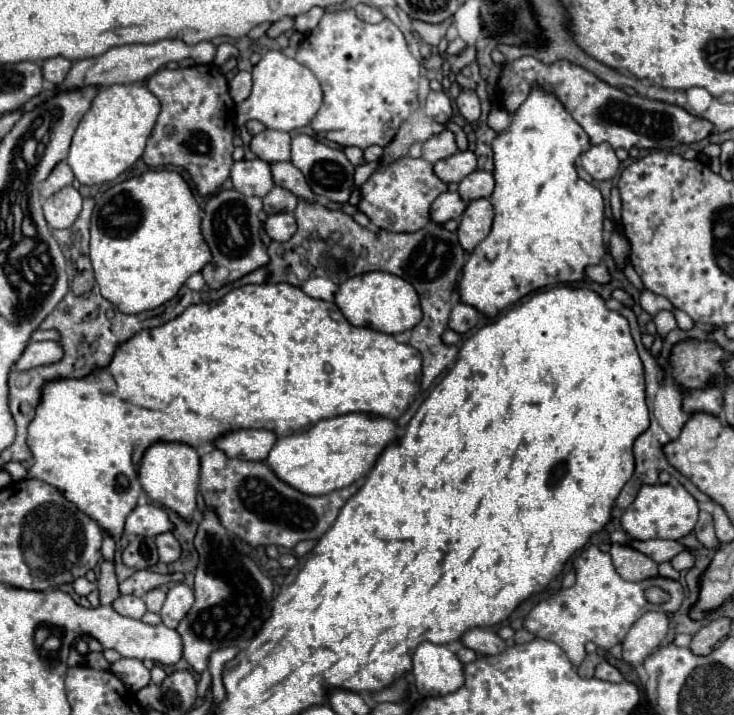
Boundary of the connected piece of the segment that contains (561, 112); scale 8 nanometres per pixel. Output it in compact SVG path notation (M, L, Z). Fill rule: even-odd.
M533 85L527 99L513 113L509 129L505 133L499 133L499 137L493 139L491 147L495 159L495 189L491 195L495 221L491 233L477 245L465 263L459 291L461 301L469 301L469 305L475 309L481 309L489 317L495 317L499 311L517 303L521 297L529 295L535 289L555 283L583 281L585 267L599 263L605 255L605 247L603 197L599 189L583 181L575 169L575 159L591 147L589 135L567 113L563 103L553 93L547 93L539 85Z

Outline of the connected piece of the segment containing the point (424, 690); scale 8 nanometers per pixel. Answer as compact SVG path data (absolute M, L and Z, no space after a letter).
M421 643L413 653L413 677L419 695L437 697L457 691L463 677L463 663L445 645Z

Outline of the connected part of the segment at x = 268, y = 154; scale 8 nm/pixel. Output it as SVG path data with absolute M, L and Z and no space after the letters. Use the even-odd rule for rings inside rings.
M265 129L265 131L261 131L259 135L253 137L251 151L259 159L263 159L267 163L289 161L289 155L291 155L291 137L289 137L289 133L283 133L283 131Z

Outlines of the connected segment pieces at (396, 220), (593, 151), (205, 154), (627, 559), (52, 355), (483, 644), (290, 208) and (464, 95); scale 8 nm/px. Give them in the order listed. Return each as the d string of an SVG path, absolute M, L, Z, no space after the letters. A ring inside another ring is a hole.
M403 157L387 165L379 165L373 175L359 185L361 201L357 209L369 217L371 223L393 233L411 233L429 223L431 203L447 191L447 185L433 173L433 165L425 159Z
M601 143L601 145L593 145L583 157L581 157L581 165L583 169L597 181L605 181L605 179L613 179L619 171L619 159L613 151L613 147L609 143Z
M195 65L175 71L161 69L149 77L147 87L161 101L161 113L147 139L143 161L149 167L183 167L199 195L213 195L229 179L233 165L235 103L221 69L217 65Z
M615 543L611 547L611 557L617 573L627 581L643 581L649 577L657 577L657 563L645 553L633 549L631 545Z
M31 341L17 361L17 369L33 369L57 363L63 357L63 347L57 341Z
M475 627L475 629L465 631L461 637L461 643L481 655L497 655L505 649L505 641L497 633L483 629L483 627Z
M273 187L273 189L263 197L263 211L265 211L267 215L271 215L271 213L281 213L281 211L293 213L295 207L297 207L297 197L295 197L291 191L283 189L283 187Z
M463 89L459 93L459 97L455 99L455 105L459 109L459 113L467 119L467 121L477 121L481 115L481 107L479 107L479 97L475 95L473 89Z

